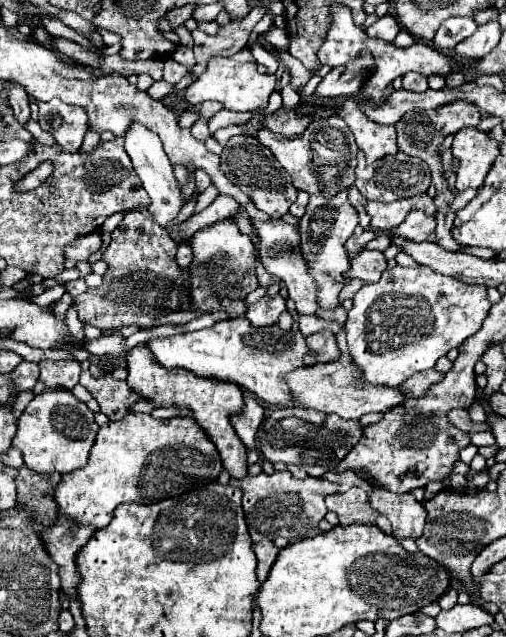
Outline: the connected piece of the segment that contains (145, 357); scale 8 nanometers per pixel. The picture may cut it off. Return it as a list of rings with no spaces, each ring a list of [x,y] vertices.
[[[135,346],[127,352],[127,370],[129,370],[127,382],[129,382],[129,386],[133,386],[133,390],[137,390],[137,394],[141,394],[141,398],[151,402],[155,408],[175,408],[175,410],[187,408],[187,410],[191,410],[197,424],[201,424],[203,430],[207,430],[207,436],[217,446],[223,468],[231,474],[231,478],[247,476],[247,448],[241,442],[241,438],[237,438],[233,424],[229,422],[229,418],[233,414],[239,414],[243,410],[241,388],[233,382],[223,382],[217,378],[201,378],[201,376],[189,374],[187,370],[167,372],[153,360],[155,360],[153,354],[149,350],[145,350],[145,346]]]

